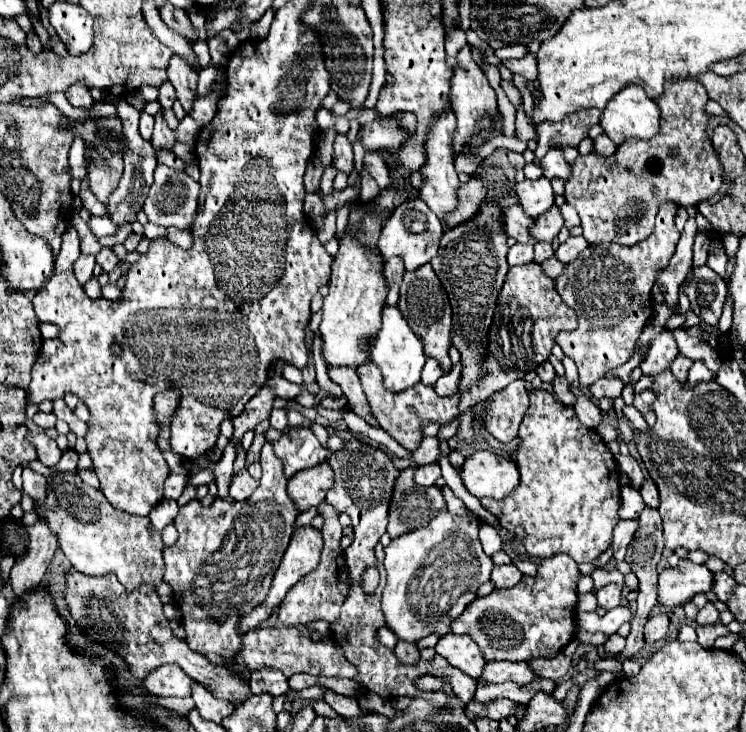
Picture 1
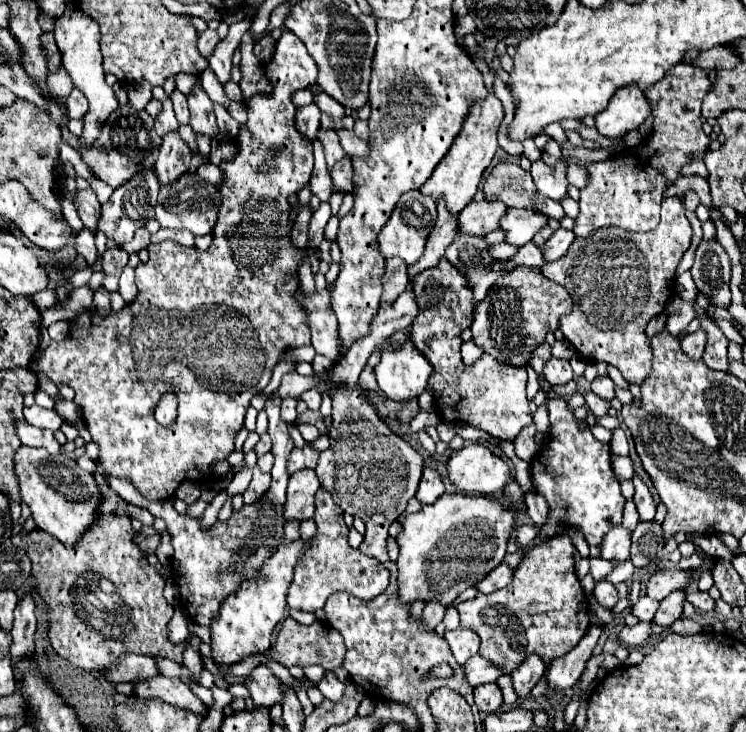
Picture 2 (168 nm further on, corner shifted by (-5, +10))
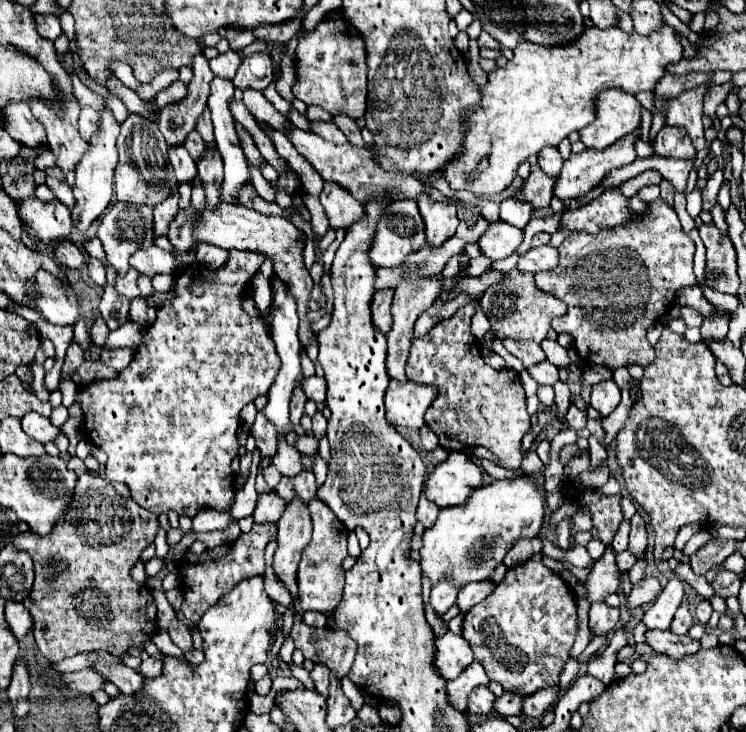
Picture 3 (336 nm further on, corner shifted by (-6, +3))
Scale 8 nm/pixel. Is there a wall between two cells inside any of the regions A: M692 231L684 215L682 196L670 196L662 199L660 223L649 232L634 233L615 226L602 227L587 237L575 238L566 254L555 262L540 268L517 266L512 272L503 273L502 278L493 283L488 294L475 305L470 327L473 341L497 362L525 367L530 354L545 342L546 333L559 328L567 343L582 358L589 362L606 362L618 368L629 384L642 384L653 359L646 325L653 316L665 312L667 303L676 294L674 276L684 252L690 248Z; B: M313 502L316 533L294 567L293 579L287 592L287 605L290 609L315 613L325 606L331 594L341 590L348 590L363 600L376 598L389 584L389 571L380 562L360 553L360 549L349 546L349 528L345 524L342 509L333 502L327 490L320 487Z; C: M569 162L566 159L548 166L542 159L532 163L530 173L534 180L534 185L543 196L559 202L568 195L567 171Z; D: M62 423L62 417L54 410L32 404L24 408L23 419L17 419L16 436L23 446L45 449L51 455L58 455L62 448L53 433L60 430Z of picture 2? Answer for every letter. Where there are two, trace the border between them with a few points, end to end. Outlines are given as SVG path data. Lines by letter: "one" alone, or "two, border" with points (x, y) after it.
A: two, border (539, 268), (546, 277), (559, 283), (571, 300), (570, 309), (558, 320), (559, 327)
B: one
C: one
D: two, border (23, 419), (32, 425), (53, 432)

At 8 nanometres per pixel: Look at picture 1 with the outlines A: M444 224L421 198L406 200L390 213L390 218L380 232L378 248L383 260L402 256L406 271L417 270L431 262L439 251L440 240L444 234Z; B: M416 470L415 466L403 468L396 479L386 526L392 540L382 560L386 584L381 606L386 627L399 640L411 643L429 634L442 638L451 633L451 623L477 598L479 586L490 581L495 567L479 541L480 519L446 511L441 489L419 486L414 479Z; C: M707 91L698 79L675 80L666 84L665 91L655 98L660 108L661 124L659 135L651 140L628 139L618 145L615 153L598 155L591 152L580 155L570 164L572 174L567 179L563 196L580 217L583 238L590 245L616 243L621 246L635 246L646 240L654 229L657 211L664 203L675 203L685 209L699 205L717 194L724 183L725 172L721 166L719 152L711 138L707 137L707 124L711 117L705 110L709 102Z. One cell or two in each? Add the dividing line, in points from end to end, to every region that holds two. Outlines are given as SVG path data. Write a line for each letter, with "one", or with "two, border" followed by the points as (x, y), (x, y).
A: one
B: two, border (444, 510), (442, 509), (437, 512), (425, 526), (392, 539)
C: one

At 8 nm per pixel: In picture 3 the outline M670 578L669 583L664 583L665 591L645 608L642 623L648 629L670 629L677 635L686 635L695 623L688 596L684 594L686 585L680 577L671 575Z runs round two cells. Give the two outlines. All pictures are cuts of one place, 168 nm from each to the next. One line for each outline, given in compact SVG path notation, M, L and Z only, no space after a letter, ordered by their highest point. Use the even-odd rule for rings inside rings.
M671 575L670 578L669 583L666 583L666 581L664 583L665 591L662 591L659 597L645 608L642 623L648 629L670 629L671 621L681 604L686 585L680 577Z
M684 594L681 604L676 610L676 613L671 621L670 630L672 633L676 633L677 635L686 635L686 633L688 633L687 631L695 623L691 614L688 596Z

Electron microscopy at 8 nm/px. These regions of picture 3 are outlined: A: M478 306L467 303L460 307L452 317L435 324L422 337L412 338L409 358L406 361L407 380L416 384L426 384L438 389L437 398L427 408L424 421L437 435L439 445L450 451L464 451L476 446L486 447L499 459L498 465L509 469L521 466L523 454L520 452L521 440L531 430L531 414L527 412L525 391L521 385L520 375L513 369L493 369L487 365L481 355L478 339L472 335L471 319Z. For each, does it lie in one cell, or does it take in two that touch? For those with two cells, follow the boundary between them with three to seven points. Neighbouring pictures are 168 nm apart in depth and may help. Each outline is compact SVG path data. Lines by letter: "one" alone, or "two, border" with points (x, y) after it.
A: one

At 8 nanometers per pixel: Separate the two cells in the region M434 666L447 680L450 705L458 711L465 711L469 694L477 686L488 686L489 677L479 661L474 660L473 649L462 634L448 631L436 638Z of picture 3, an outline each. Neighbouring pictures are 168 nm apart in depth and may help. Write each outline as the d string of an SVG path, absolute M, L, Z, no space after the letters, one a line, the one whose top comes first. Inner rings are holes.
M448 631L436 638L436 654L434 666L438 668L444 680L453 680L474 661L471 644L462 634Z
M474 660L469 667L464 669L459 676L453 680L447 680L447 693L450 705L458 711L465 711L469 694L477 686L488 686L489 677L479 661Z

